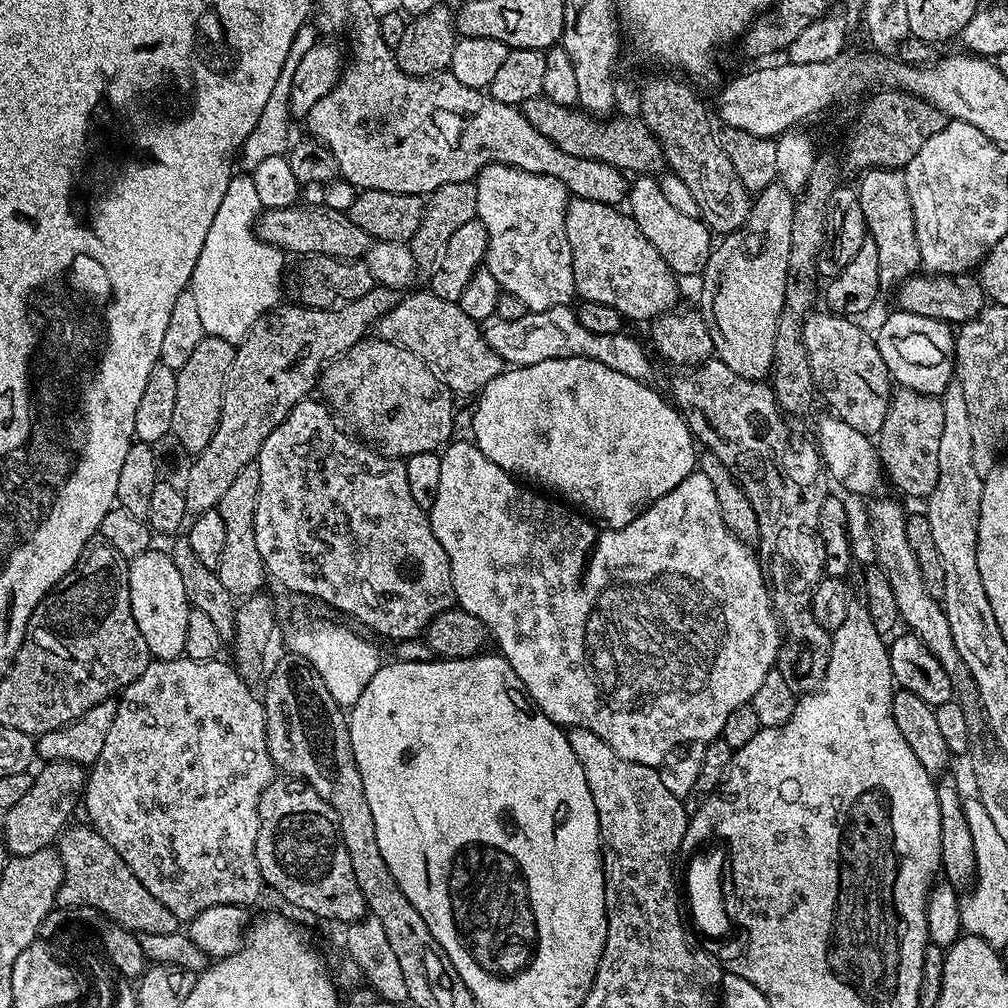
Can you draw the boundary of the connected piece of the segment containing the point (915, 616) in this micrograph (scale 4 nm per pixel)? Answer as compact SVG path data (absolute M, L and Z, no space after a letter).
M873 499L868 508L868 524L872 527L872 544L876 547L875 563L890 578L890 590L894 590L894 602L898 604L903 627L915 636L919 643L926 645L930 654L946 670L952 683L953 693L958 697L960 706L966 714L966 722L972 730L982 724L982 709L976 695L976 683L972 681L970 670L962 662L958 649L954 647L954 637L950 635L950 622L946 622L941 601L935 600L922 582L922 570L914 550L910 550L910 541L906 539L906 512L903 512L892 500Z

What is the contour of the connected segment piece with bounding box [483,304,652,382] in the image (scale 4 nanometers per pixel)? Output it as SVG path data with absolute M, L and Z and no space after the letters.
M566 304L541 312L527 312L517 320L496 318L483 329L484 340L508 366L525 368L550 358L590 358L594 362L602 362L602 366L610 366L610 370L618 370L618 374L626 374L626 378L651 381L652 360L648 357L649 349L644 349L626 332L621 330L614 334L593 334L586 330L586 326L582 326L582 322L578 322L575 311Z

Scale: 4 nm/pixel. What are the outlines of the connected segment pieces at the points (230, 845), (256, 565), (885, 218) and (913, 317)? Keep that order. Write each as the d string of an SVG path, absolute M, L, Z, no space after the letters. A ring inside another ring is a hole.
M227 659L214 660L157 660L152 663L130 682L118 696L118 707L114 722L110 722L110 730L106 734L106 743L102 746L102 754L90 765L90 771L86 776L82 808L88 811L87 819L91 827L96 829L114 850L134 870L134 878L170 910L170 914L176 916L177 921L187 922L194 919L202 910L210 910L210 906L226 906L227 904L239 904L249 906L260 896L262 881L258 870L258 858L256 857L256 843L258 842L258 826L260 825L259 798L262 792L270 786L273 779L278 776L276 763L270 756L270 750L266 746L266 718L264 706L259 695L256 696L253 689L236 673L235 667ZM236 876L248 876L248 888L232 888L236 884Z
M250 463L238 470L238 478L222 494L218 511L222 514L222 523L226 525L226 546L222 549L222 562L215 571L226 590L232 597L247 598L255 596L261 591L260 588L266 581L264 563L258 554L258 546L254 542L254 510L258 498L258 466Z
M870 168L858 183L858 195L868 236L878 246L878 274L881 285L899 286L921 271L918 238L914 230L914 210L910 210L910 194L906 194L903 171L895 168Z
M899 310L884 320L880 333L874 339L886 362L889 377L899 387L909 388L918 394L943 396L953 383L956 371L956 338L953 329L943 320L922 318L922 314L910 314Z

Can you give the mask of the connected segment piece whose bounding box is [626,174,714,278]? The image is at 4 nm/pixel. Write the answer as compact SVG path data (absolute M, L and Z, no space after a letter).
M640 174L631 181L626 208L638 230L642 230L646 242L650 242L650 246L654 246L658 254L662 254L666 266L670 266L670 270L676 273L677 277L699 277L703 273L714 247L713 233L700 216L680 213L667 200L666 194L662 194L660 181L655 175Z

